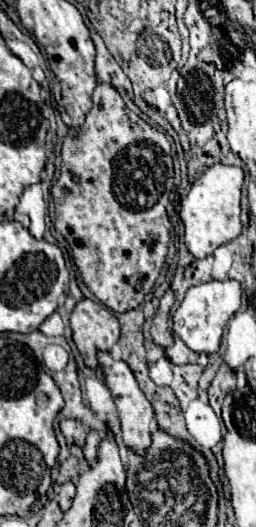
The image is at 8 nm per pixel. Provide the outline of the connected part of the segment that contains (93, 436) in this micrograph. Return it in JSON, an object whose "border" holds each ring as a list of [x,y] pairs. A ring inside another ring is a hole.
{"border":[[[90,431],[88,433],[88,439],[86,439],[86,445],[84,445],[84,457],[88,463],[94,463],[96,461],[96,449],[98,449],[98,441],[102,439],[102,433],[100,431]]]}

